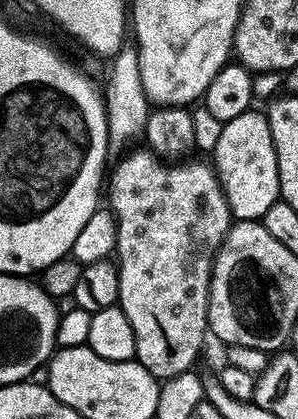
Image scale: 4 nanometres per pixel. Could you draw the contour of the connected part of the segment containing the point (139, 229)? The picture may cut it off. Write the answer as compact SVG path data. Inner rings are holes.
M149 149L142 151L127 150L114 164L108 175L108 191L110 187L109 210L112 212L113 222L117 228L116 262L118 265L118 290L117 306L122 308L124 317L128 317L128 325L132 325L132 333L136 337L136 353L134 359L152 377L159 381L165 381L176 377L180 373L191 370L195 366L198 354L202 351L202 346L208 340L208 305L210 304L210 277L214 274L214 259L218 251L222 248L222 242L226 240L226 234L230 232L232 226L232 216L229 201L222 191L221 181L218 173L209 162L206 163L178 163L182 161L163 161L155 152Z

